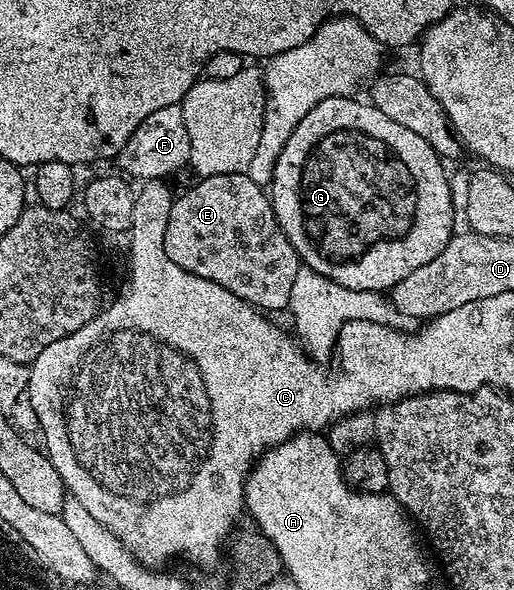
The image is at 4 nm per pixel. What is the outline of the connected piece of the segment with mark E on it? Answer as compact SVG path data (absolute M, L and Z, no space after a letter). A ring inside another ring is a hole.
M245 172L199 178L196 183L172 201L169 220L161 227L169 260L201 280L221 284L260 312L286 311L301 263L277 224L268 191Z

